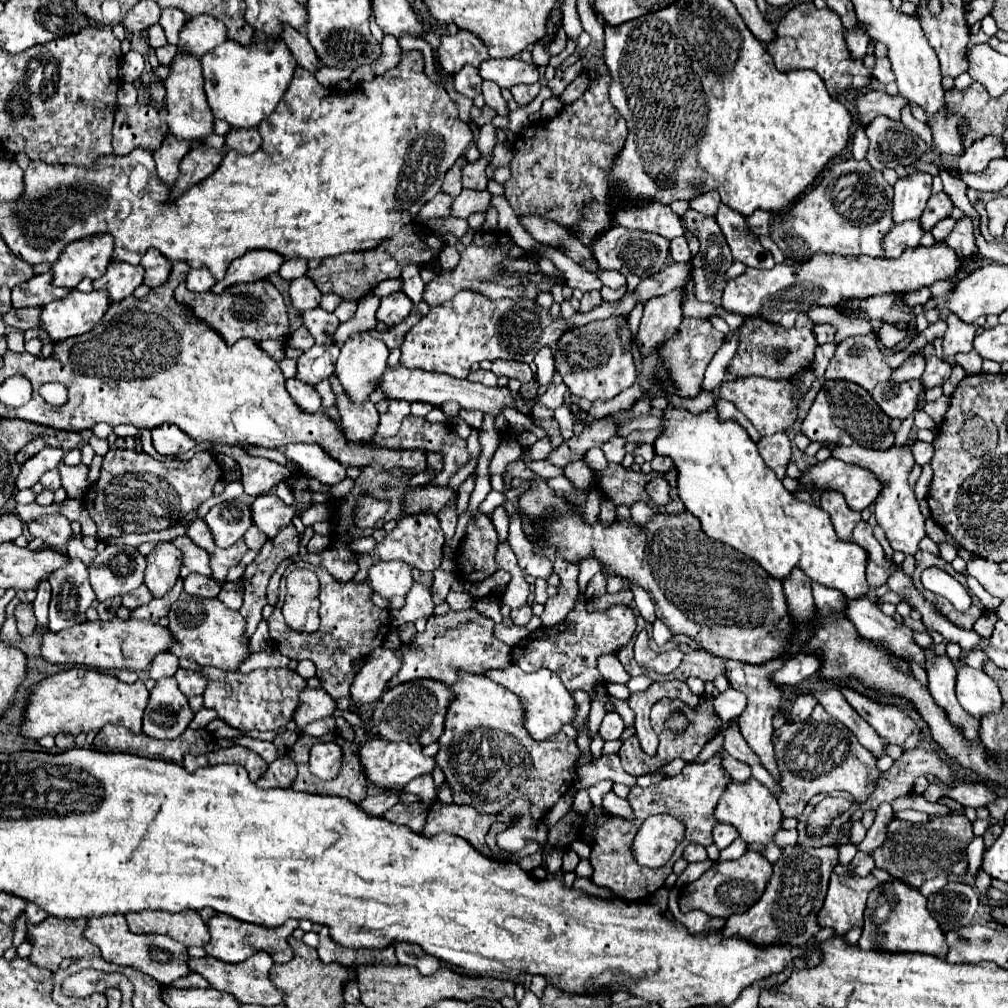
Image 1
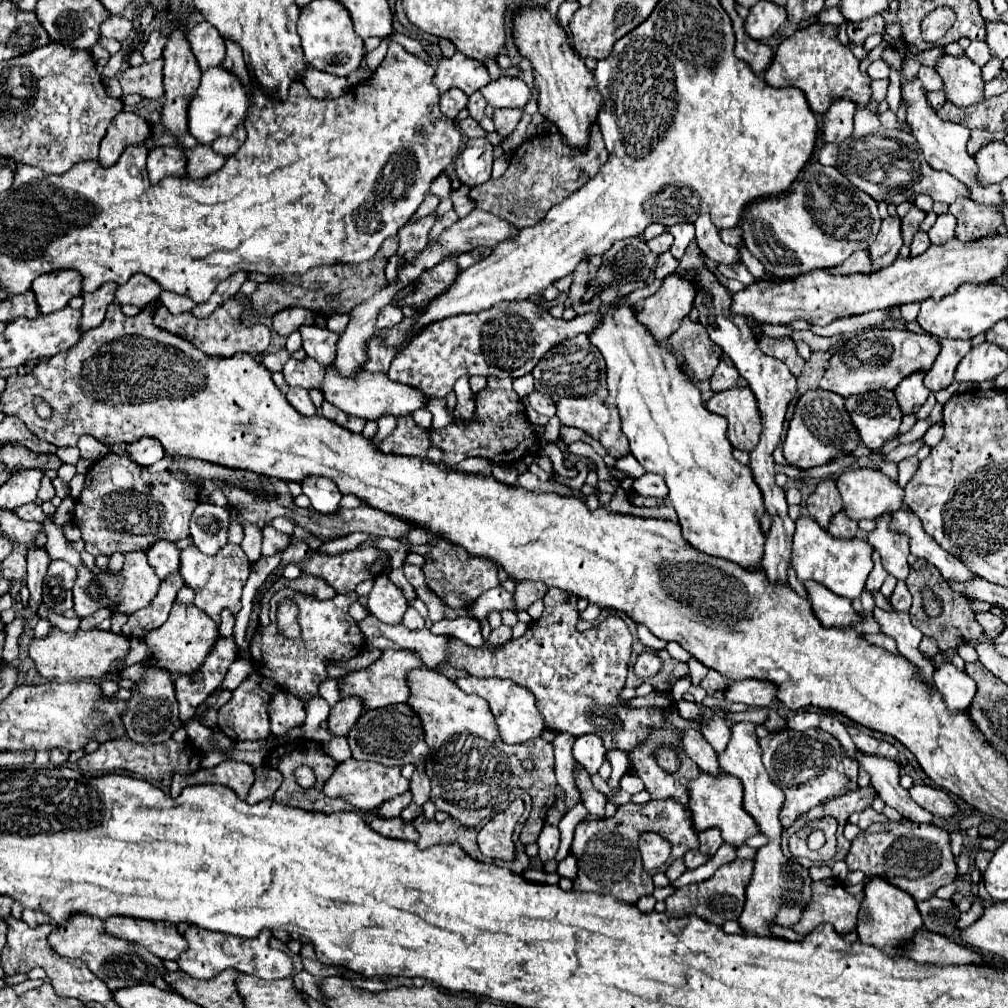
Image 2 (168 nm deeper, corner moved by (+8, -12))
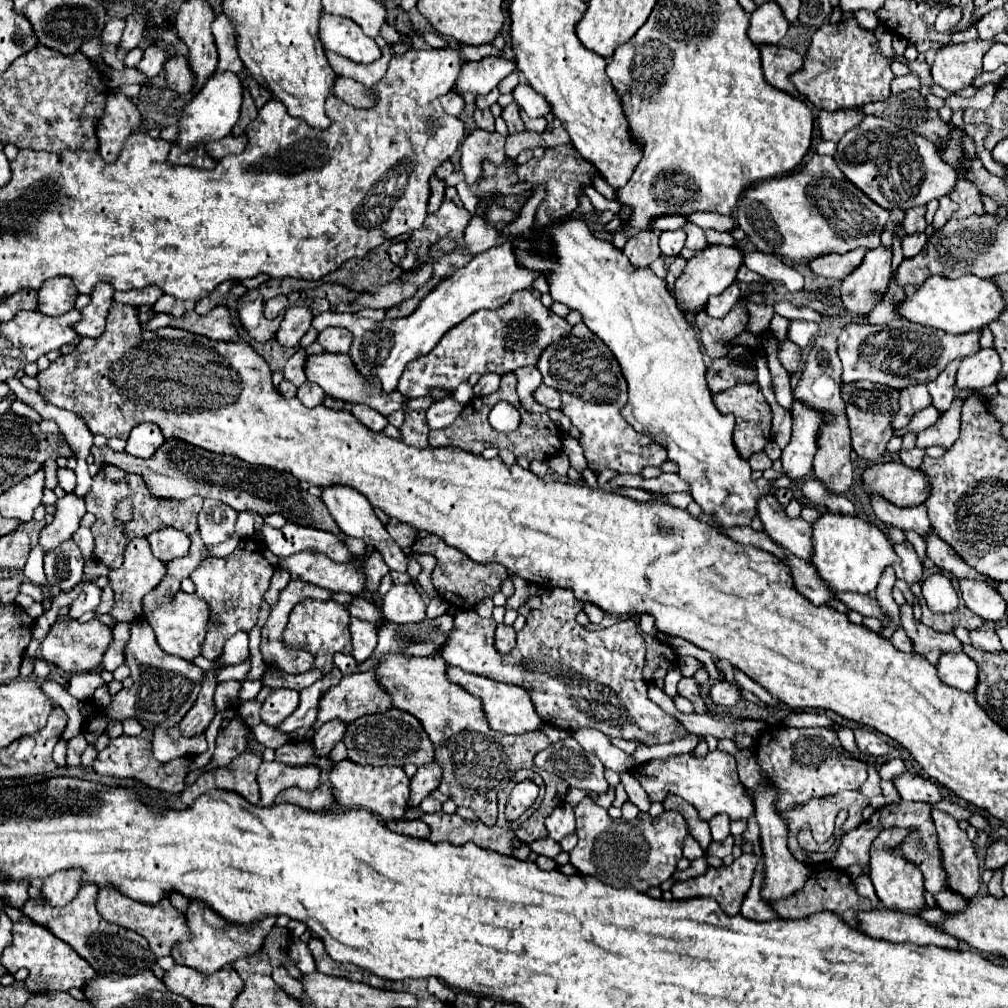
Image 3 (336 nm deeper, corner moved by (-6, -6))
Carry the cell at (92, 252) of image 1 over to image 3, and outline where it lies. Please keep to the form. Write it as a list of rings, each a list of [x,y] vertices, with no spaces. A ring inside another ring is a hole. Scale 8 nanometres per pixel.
[[[69,277],[49,279],[37,291],[37,301],[39,301],[37,311],[43,313],[43,315],[49,315],[49,317],[67,313],[67,311],[73,309],[75,297],[77,297],[77,291],[75,291],[75,287],[73,287]]]

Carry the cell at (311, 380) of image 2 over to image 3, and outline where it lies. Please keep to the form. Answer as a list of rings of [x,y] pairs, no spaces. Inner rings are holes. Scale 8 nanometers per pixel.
[[[299,349],[289,361],[287,365],[283,367],[283,377],[287,381],[291,381],[295,387],[299,387],[301,383],[305,383],[305,371],[303,371],[303,365],[305,365],[305,359],[307,359],[307,353],[303,349]]]

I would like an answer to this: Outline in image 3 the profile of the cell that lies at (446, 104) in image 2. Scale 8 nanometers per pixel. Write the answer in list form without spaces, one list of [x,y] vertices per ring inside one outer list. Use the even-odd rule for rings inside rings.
[[[449,91],[449,93],[443,95],[443,97],[439,97],[439,101],[441,101],[445,113],[447,113],[447,115],[453,115],[453,117],[457,117],[457,115],[461,113],[461,109],[465,107],[465,101],[463,101],[457,93],[453,93],[453,91]]]

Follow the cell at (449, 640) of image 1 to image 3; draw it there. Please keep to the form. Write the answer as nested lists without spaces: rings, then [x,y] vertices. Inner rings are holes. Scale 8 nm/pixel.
[[[361,671],[361,673],[353,673],[341,679],[339,685],[331,687],[329,691],[323,693],[321,703],[319,703],[319,713],[317,719],[313,723],[313,729],[319,729],[323,723],[339,719],[343,723],[351,723],[363,715],[371,715],[371,713],[381,713],[387,711],[391,707],[391,697],[381,689],[381,685],[377,683],[377,677],[373,671]]]

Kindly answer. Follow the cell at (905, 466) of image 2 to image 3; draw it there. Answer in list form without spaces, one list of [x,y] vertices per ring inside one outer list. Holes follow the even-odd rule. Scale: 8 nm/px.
[[[911,449],[911,451],[899,451],[899,457],[901,457],[901,463],[903,465],[907,465],[907,467],[911,467],[911,469],[919,469],[919,465],[921,465],[921,461],[923,461],[923,457],[925,457],[925,451],[923,449]]]

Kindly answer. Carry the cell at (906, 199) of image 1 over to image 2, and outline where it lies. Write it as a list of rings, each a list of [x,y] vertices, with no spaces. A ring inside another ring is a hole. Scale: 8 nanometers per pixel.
[[[889,215],[885,217],[881,231],[875,243],[869,247],[869,255],[873,259],[873,271],[891,265],[899,257],[899,249],[903,245],[901,239],[901,217]]]

